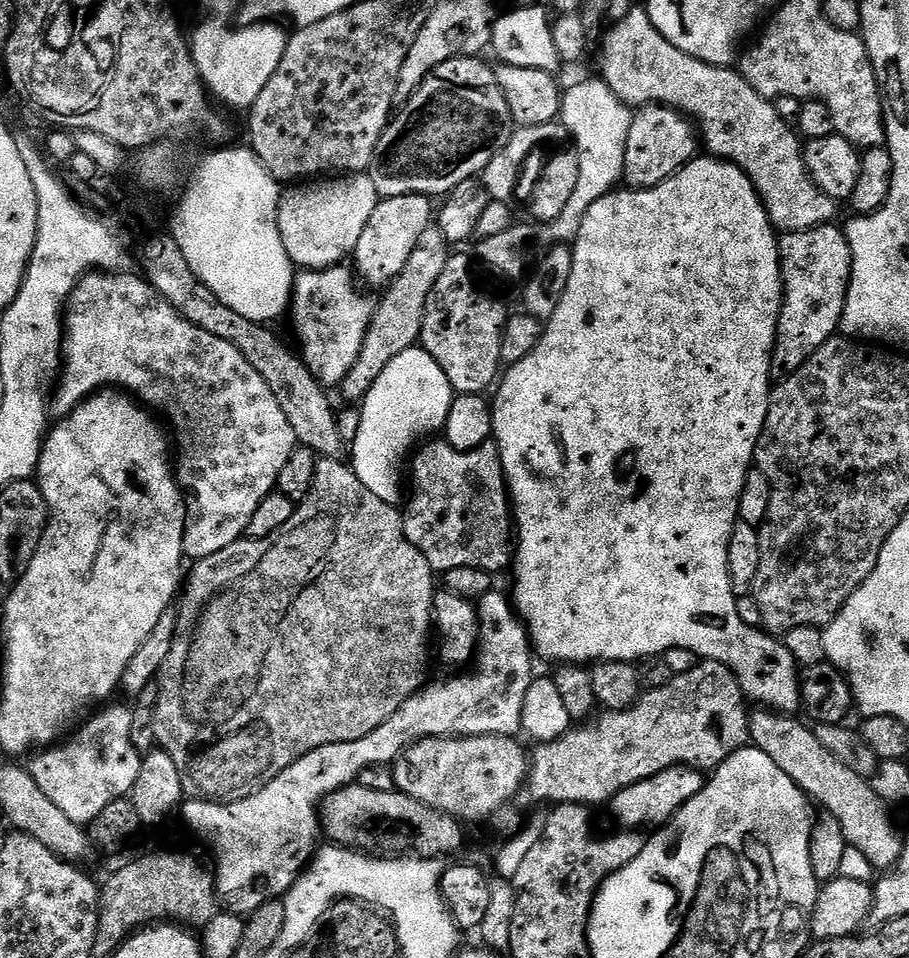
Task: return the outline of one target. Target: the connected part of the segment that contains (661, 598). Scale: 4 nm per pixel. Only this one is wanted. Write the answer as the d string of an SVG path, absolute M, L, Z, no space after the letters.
M711 154L697 155L682 170L675 172L666 182L662 182L653 188L638 188L635 190L613 190L607 196L598 198L585 217L582 218L581 230L575 243L571 245L573 269L570 272L569 281L566 283L565 293L558 303L557 310L543 325L544 333L541 340L533 348L529 356L522 358L517 364L511 365L503 373L498 387L495 389L496 397L491 397L492 406L492 435L500 446L500 457L504 467L504 476L508 480L510 503L514 513L514 569L516 568L516 585L510 591L514 601L516 615L524 621L535 655L544 660L557 660L560 666L591 666L601 660L626 660L629 662L643 662L649 658L663 657L671 648L690 650L698 658L717 660L726 665L735 674L740 683L740 691L753 705L763 706L765 709L781 714L796 714L801 711L800 685L798 677L798 665L796 659L786 650L786 646L775 635L752 627L738 618L736 609L737 596L732 593L730 586L730 570L728 569L728 547L730 546L730 534L732 528L738 522L740 515L740 495L742 486L746 482L748 473L756 459L756 443L762 434L762 426L766 422L768 413L768 398L774 387L774 369L772 366L772 354L776 350L776 331L778 330L778 318L780 307L784 305L784 279L780 273L780 241L778 233L772 227L772 219L764 209L764 202L760 199L753 186L752 180L736 164L728 160L719 159Z

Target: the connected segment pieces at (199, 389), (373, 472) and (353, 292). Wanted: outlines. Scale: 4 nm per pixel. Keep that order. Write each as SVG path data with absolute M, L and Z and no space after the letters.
M93 270L76 283L74 290L68 296L67 305L62 313L64 321L62 367L58 373L58 383L55 385L55 387L57 386L56 397L53 395L50 400L50 412L56 418L66 417L83 400L87 400L95 392L113 388L131 394L141 405L147 406L153 413L163 417L165 421L168 419L176 427L174 475L186 497L184 554L189 561L195 562L202 558L210 558L210 554L218 554L218 550L226 550L226 546L230 546L247 533L254 510L258 510L260 503L277 487L283 466L290 461L292 452L298 447L296 435L290 427L286 414L282 414L282 406L278 406L278 398L274 398L270 386L266 386L266 378L262 378L262 374L258 374L258 370L254 370L254 366L250 366L250 362L246 362L242 350L238 350L233 344L222 338L214 338L214 334L206 334L206 330L202 330L191 324L186 318L182 318L182 314L178 314L178 310L174 310L174 306L170 306L170 302L166 302L166 298L162 298L162 294L157 288L152 287L143 275L131 276L130 273L131 271L128 270L119 272Z
M417 346L398 354L378 374L378 382L370 386L359 405L362 423L358 425L358 438L350 445L350 467L362 486L387 504L397 505L401 501L402 470L411 452L443 429L453 399L450 378L442 374L442 366L430 358L426 349Z
M346 267L297 271L292 286L290 317L300 343L298 355L310 374L328 390L339 386L346 374L350 374L354 362L358 362L362 342L366 342L372 315L376 312L377 301L356 289L353 269Z

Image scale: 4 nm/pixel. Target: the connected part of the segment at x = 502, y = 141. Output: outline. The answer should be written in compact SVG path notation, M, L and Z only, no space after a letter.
M460 56L457 60L442 62L418 86L418 90L389 120L367 175L377 186L380 198L418 194L429 198L450 194L462 182L475 180L490 166L502 146L510 142L514 131L512 111L496 81L495 71L483 64L483 59Z

